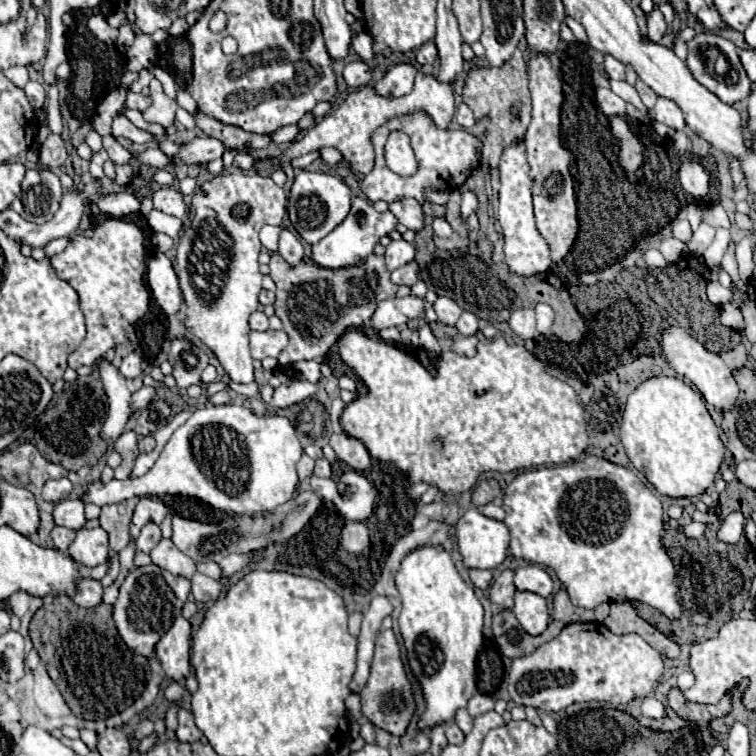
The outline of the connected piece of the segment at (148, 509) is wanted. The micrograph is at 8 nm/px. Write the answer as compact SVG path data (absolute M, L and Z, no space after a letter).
M141 497L139 503L137 503L137 509L135 509L135 515L133 515L133 521L131 521L131 539L135 541L141 527L145 523L157 523L161 525L161 521L165 519L167 515L167 507L163 505L163 501L159 499L151 499L151 497Z

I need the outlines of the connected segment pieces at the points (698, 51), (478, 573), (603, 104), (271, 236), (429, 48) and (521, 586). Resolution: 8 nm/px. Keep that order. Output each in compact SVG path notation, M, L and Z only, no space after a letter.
M705 31L689 39L687 41L687 67L703 87L707 87L727 105L733 105L735 101L743 101L751 93L751 81L739 61L737 47L729 39L723 39L721 35Z
M473 569L473 571L469 571L469 579L471 579L471 583L473 583L475 587L487 589L487 587L491 585L493 575L491 575L491 571L487 571L487 569Z
M599 87L597 93L595 93L595 97L597 97L597 103L599 103L601 111L607 117L615 117L615 115L623 117L625 115L625 101L619 95L615 95L611 89Z
M265 225L261 231L259 231L259 239L261 239L261 245L269 251L275 251L277 249L277 241L279 241L279 233L281 233L281 227L275 227L275 225Z
M433 41L425 43L425 45L417 51L417 63L419 63L419 65L423 65L423 63L435 63L435 59L437 59L437 47L435 47Z
M537 565L519 567L515 571L513 583L515 583L517 591L531 591L531 593L537 593L541 597L547 597L553 591L551 577L541 567L537 567Z

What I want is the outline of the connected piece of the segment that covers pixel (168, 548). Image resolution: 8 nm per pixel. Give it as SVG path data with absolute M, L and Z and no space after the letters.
M161 539L159 545L151 551L151 559L161 569L167 569L173 575L183 575L185 579L191 579L195 569L195 561L189 559L185 553L181 553L171 539Z

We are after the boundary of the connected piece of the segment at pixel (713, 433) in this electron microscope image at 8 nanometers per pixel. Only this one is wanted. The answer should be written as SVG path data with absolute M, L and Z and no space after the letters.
M651 377L629 395L619 437L633 467L669 497L701 495L713 483L725 455L719 429L701 393L677 377Z

